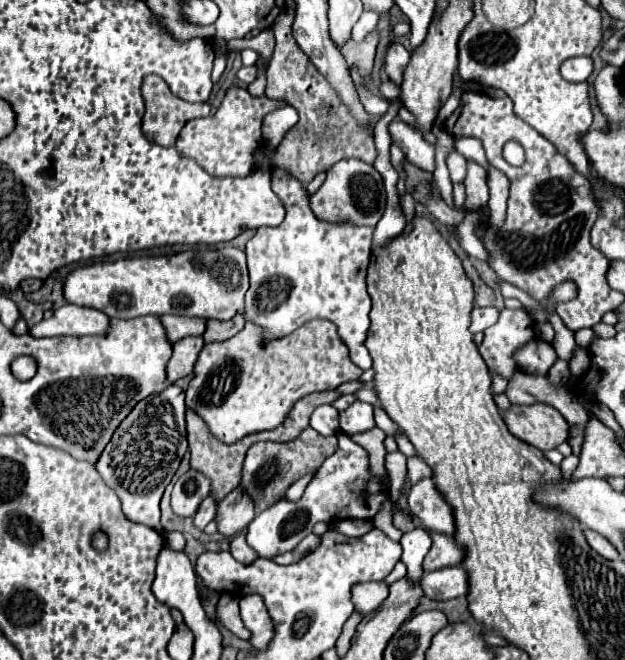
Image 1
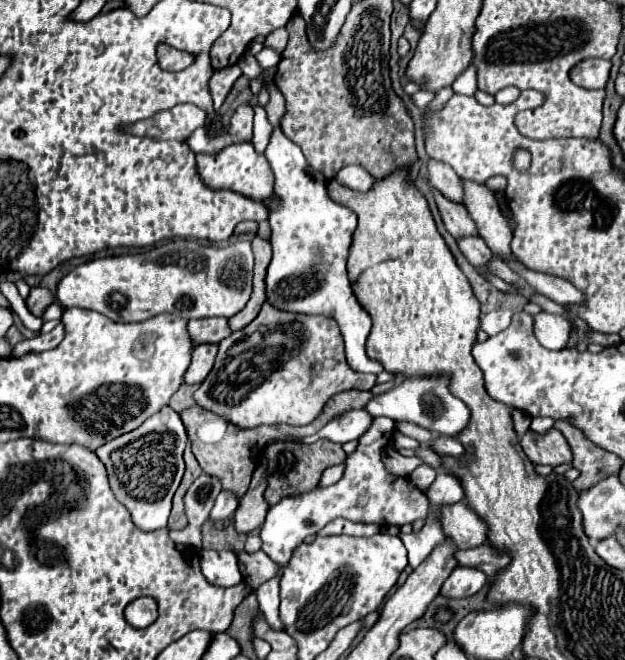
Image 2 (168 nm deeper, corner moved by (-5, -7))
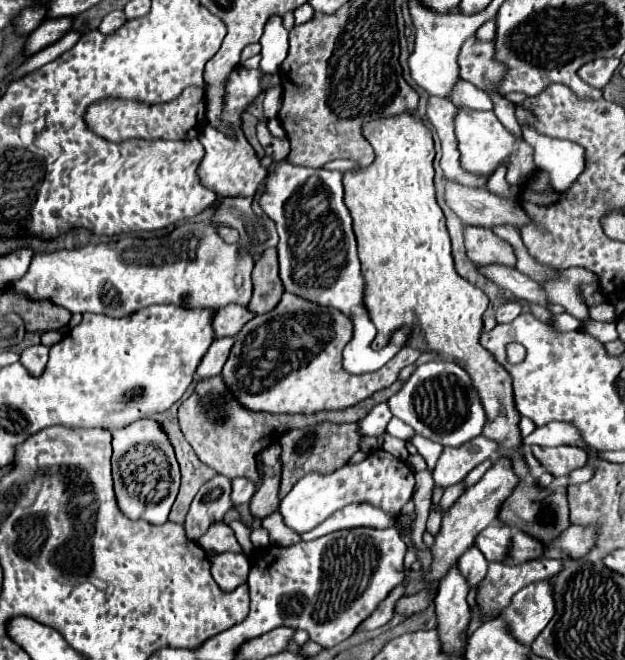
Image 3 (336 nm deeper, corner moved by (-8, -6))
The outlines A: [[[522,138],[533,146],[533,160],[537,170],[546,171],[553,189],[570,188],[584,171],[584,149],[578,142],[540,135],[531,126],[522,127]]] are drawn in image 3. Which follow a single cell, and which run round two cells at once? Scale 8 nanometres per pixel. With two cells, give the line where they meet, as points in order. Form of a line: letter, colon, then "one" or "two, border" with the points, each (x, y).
A: one

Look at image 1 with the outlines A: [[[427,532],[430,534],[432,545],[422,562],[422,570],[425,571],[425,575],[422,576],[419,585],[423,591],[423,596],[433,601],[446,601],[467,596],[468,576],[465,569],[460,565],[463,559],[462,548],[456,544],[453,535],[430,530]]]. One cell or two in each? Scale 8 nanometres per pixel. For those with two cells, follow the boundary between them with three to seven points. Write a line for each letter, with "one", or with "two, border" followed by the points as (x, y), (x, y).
A: two, border (459, 565), (446, 566), (425, 572)

